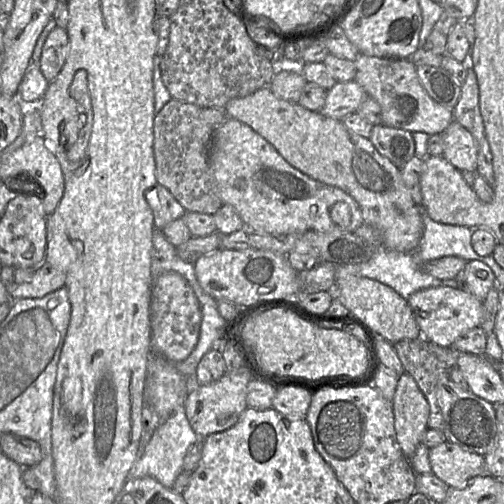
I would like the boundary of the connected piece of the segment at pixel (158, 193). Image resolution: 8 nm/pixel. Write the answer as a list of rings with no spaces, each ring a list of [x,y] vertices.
[[[156,184],[147,192],[146,199],[153,211],[154,226],[161,232],[167,224],[182,218],[186,213],[171,192],[160,184]]]

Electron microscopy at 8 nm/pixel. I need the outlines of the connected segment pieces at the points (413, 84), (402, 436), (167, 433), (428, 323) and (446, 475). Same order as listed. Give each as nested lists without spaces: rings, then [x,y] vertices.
[[[360,54],[354,62],[354,80],[368,97],[379,104],[383,125],[411,133],[424,132],[432,136],[442,133],[454,121],[454,112],[429,96],[418,77],[417,66],[411,59],[380,58]]]
[[[407,372],[398,379],[392,407],[398,443],[403,454],[410,459],[428,429],[430,408],[415,379]]]
[[[180,405],[153,433],[150,442],[134,473],[134,479],[152,477],[166,488],[171,488],[178,474],[182,471],[184,457],[187,451],[200,437],[194,432],[186,417],[184,405]]]
[[[438,286],[414,292],[407,298],[420,332],[427,340],[450,347],[468,330],[480,326],[484,311],[483,302],[462,288]]]
[[[445,441],[429,450],[432,473],[451,488],[463,489],[470,481],[486,473],[484,456]]]

